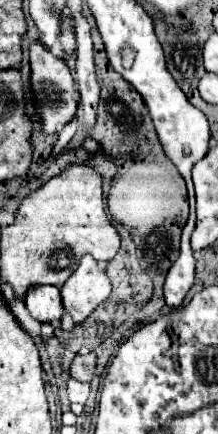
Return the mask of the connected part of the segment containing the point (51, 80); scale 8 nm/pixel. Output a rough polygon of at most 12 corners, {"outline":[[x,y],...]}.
{"outline":[[31,45],[31,87],[45,133],[77,111],[77,87],[65,61]]}

